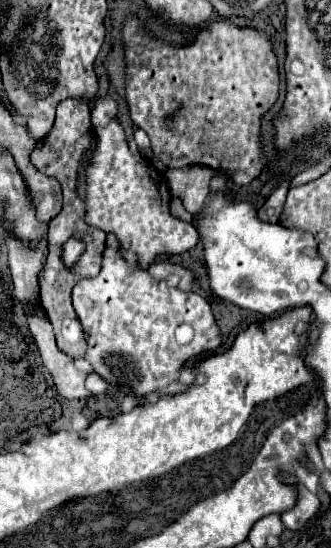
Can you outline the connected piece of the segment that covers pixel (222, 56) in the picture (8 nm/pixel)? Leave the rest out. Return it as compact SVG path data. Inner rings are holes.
M138 19L124 21L122 33L128 61L126 99L130 119L148 133L152 153L168 169L194 163L206 165L208 161L206 167L230 171L236 185L248 185L248 181L258 177L264 165L260 149L260 119L278 99L278 63L266 35L254 29L236 29L224 19L200 29L196 39L184 49L162 47L160 41L154 41L144 31L144 25ZM172 109L178 109L178 113L174 123L168 123L166 117L172 113Z

